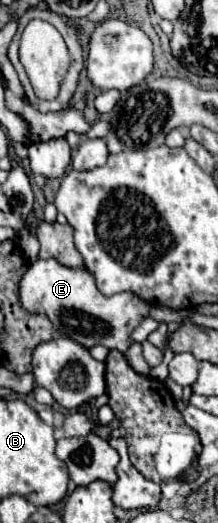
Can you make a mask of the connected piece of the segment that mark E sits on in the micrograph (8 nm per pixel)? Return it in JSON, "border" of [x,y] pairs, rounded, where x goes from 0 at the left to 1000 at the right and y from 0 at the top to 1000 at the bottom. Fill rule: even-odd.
{"border":[[[161,497],[87,543],[87,574],[124,597],[216,600],[243,623],[390,665],[482,662],[573,673],[610,650],[601,635],[683,604],[693,581],[610,558],[482,566],[445,554],[427,524],[390,512],[307,512],[261,497]]]}

